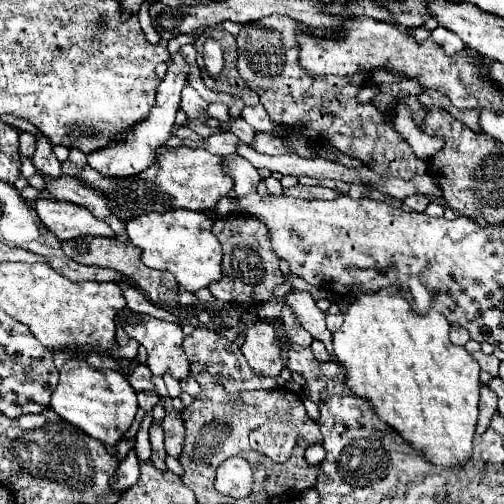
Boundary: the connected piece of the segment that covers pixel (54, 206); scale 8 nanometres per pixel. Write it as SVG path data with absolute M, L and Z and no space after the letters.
M43 198L35 202L35 212L41 218L43 224L47 224L47 230L51 230L59 240L71 240L77 236L109 236L113 238L113 230L97 220L87 208L63 202L63 200L53 200L53 198Z

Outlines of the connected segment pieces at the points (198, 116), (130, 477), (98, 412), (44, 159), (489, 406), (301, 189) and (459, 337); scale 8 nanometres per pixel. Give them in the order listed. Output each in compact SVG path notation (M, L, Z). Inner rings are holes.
M187 82L183 86L183 92L181 92L181 108L185 110L187 118L189 120L205 120L207 114L205 114L205 106L207 102L193 90L193 86Z
M129 452L129 456L119 464L115 478L111 478L111 490L121 494L135 486L137 480L139 480L139 460L135 452Z
M67 360L59 370L59 384L51 394L51 408L69 424L103 444L117 444L137 412L137 392L117 370L95 370L85 360Z
M43 136L37 140L37 150L31 158L33 166L37 168L37 172L49 176L49 178L59 178L61 176L61 162L57 160L53 146L49 144L49 140Z
M481 386L481 400L479 400L479 420L477 420L477 434L483 434L489 426L491 416L497 412L497 396L487 386Z
M297 184L293 188L283 190L283 194L287 196L297 196L303 200L335 200L337 196L341 196L341 192L325 188L325 186L305 186L305 184Z
M451 326L449 338L451 338L451 342L453 342L453 344L457 344L457 346L465 346L465 344L471 340L469 332L467 332L465 328L461 328L461 326Z

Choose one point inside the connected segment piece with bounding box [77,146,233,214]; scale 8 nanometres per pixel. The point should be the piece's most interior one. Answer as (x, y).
(190, 178)

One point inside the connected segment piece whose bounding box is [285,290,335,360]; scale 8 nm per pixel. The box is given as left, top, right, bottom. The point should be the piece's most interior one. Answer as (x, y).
(303, 307)

